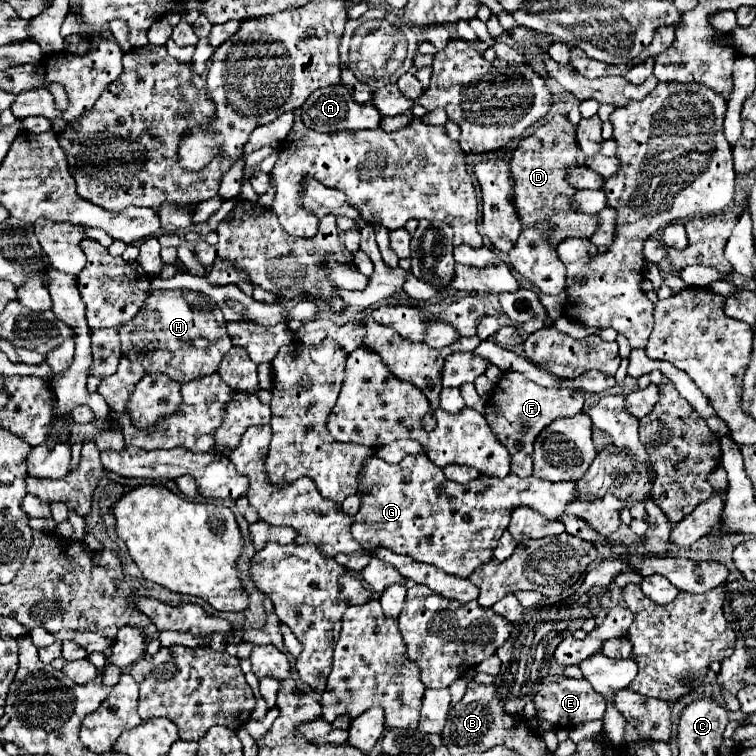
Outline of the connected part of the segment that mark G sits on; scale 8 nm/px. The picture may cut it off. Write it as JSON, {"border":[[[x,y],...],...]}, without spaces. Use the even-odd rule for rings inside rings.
{"border":[[[375,456],[369,460],[369,472],[367,472],[367,462],[363,466],[357,496],[361,500],[361,508],[353,516],[351,532],[353,538],[359,544],[363,544],[363,548],[385,546],[391,548],[395,554],[405,554],[411,556],[413,560],[433,564],[445,570],[447,574],[467,578],[477,566],[485,564],[493,556],[495,542],[507,530],[511,512],[515,508],[527,506],[549,520],[557,520],[563,514],[565,506],[573,502],[573,498],[577,496],[577,488],[575,482],[547,482],[535,476],[517,478],[515,474],[509,474],[503,480],[493,476],[479,476],[477,480],[471,480],[469,484],[461,486],[457,482],[447,480],[443,470],[435,466],[427,456],[407,456],[401,460],[401,464],[389,464]]]}

